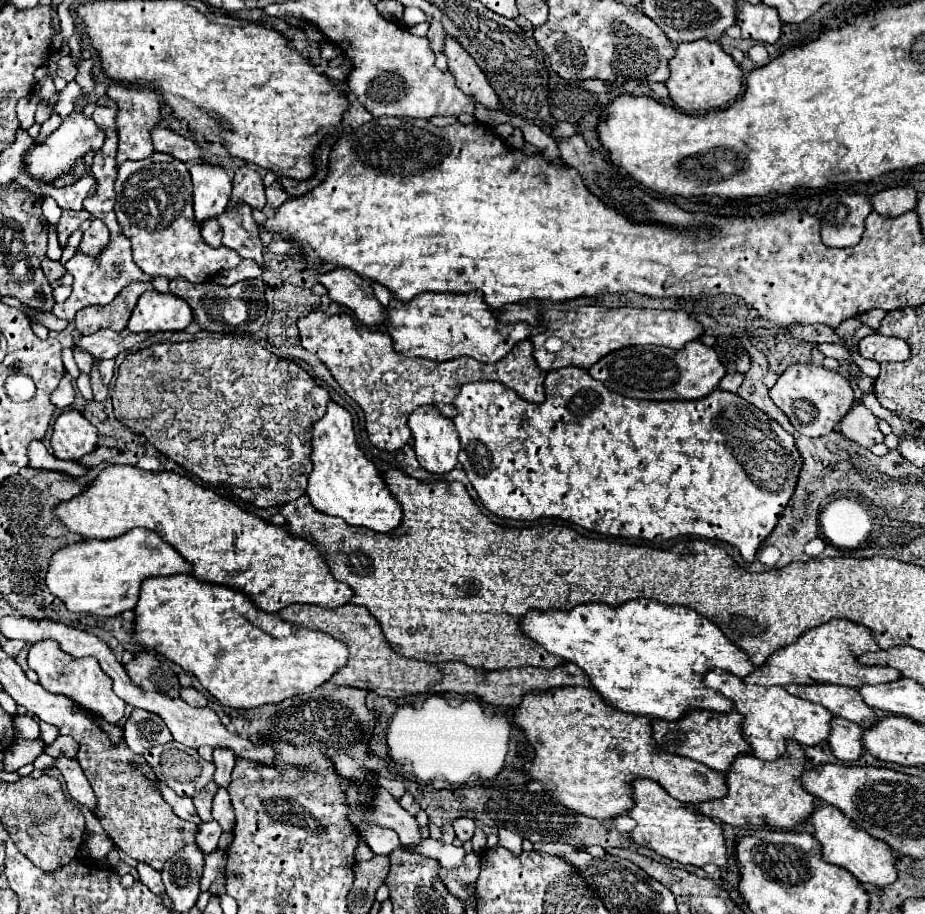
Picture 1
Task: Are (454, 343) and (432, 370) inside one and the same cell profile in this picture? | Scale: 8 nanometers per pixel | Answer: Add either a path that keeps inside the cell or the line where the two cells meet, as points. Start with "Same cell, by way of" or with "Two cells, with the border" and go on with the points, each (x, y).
Two cells, with the border (397, 353), (401, 353), (401, 355), (408, 358), (425, 358), (431, 361), (442, 362), (459, 357), (472, 357), (481, 363), (488, 364)

